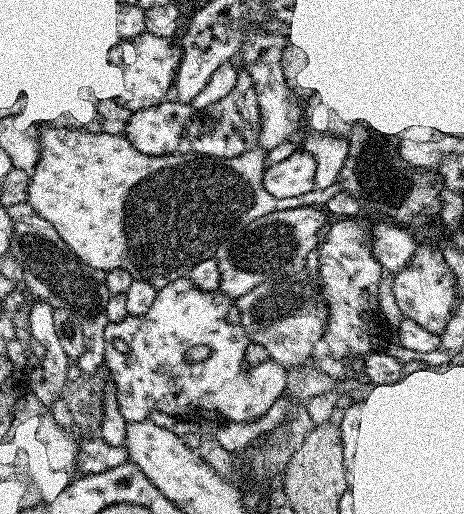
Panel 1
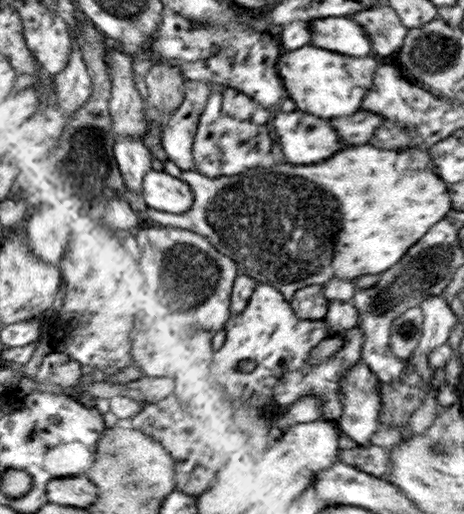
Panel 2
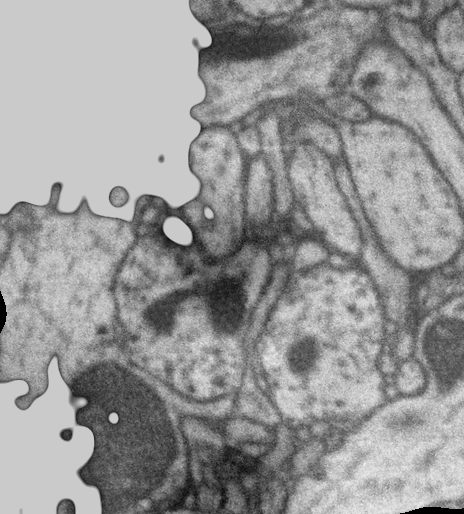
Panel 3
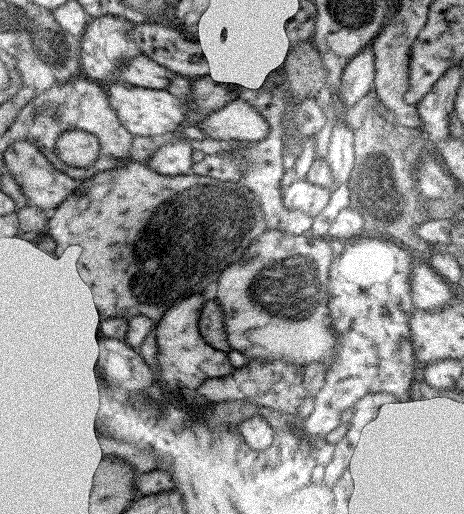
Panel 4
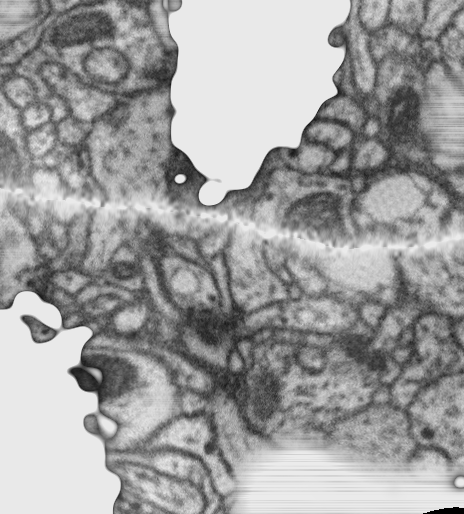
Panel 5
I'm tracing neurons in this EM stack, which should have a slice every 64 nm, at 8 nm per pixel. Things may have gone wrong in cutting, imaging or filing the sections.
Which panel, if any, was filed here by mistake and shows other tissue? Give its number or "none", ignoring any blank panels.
3

